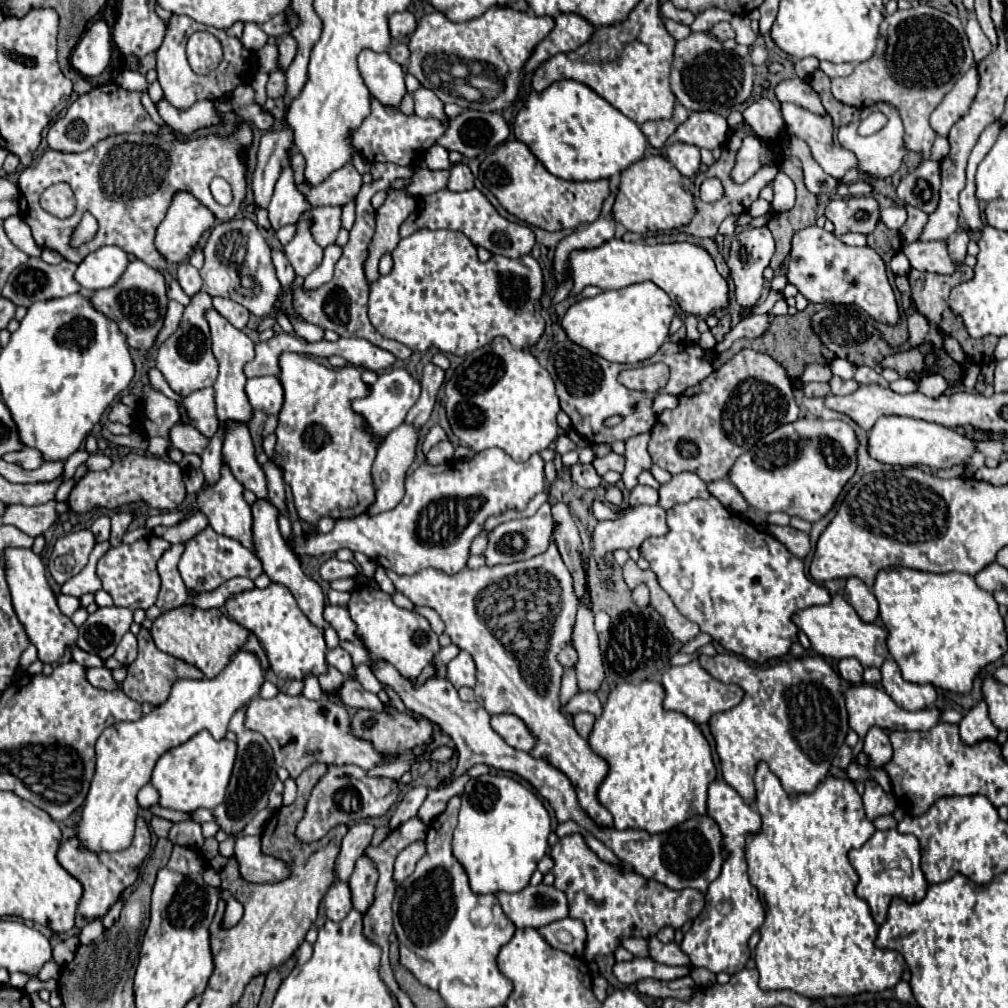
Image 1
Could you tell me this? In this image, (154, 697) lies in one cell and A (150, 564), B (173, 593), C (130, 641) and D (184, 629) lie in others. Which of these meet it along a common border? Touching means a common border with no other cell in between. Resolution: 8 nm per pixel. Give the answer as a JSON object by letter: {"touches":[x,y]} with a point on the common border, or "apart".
{"A":"apart","B":"apart","C":{"touches":[137,650]},"D":{"touches":[161,649]}}

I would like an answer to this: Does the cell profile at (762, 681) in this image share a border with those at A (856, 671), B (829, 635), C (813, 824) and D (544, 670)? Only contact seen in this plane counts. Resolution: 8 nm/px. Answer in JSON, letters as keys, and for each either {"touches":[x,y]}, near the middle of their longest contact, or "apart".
{"A":{"touches":[840,677]},"B":{"touches":[819,654]},"C":{"touches":[780,782]},"D":"apart"}

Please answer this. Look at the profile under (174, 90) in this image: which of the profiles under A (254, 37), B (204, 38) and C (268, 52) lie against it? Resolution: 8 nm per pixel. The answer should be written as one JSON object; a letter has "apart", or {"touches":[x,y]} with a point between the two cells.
{"A":{"touches":[246,47]},"B":{"touches":[187,57]},"C":{"touches":[257,61]}}

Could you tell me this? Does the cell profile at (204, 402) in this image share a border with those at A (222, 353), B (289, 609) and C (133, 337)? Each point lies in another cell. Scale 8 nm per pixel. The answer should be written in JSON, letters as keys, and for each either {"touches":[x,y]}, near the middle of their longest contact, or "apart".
{"A":{"touches":[215,406]},"B":"apart","C":"apart"}

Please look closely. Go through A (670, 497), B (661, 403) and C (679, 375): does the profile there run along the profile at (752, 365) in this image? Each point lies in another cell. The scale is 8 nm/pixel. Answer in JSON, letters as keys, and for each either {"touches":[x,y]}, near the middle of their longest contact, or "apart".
{"A":{"touches":[694,473]},"B":{"touches":[670,408]},"C":{"touches":[696,384]}}

